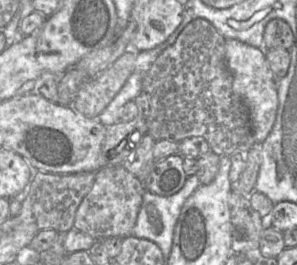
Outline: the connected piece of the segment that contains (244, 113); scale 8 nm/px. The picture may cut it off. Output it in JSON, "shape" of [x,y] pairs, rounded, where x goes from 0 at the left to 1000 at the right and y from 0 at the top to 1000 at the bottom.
{"shape":[[[663,68],[636,83],[593,155],[512,238],[481,294],[478,343],[502,362],[495,502],[522,532],[569,528],[603,540],[630,521],[684,517],[710,570],[737,589],[832,574],[859,547],[835,411],[781,343],[785,287],[761,242],[758,155],[704,79]]]}

